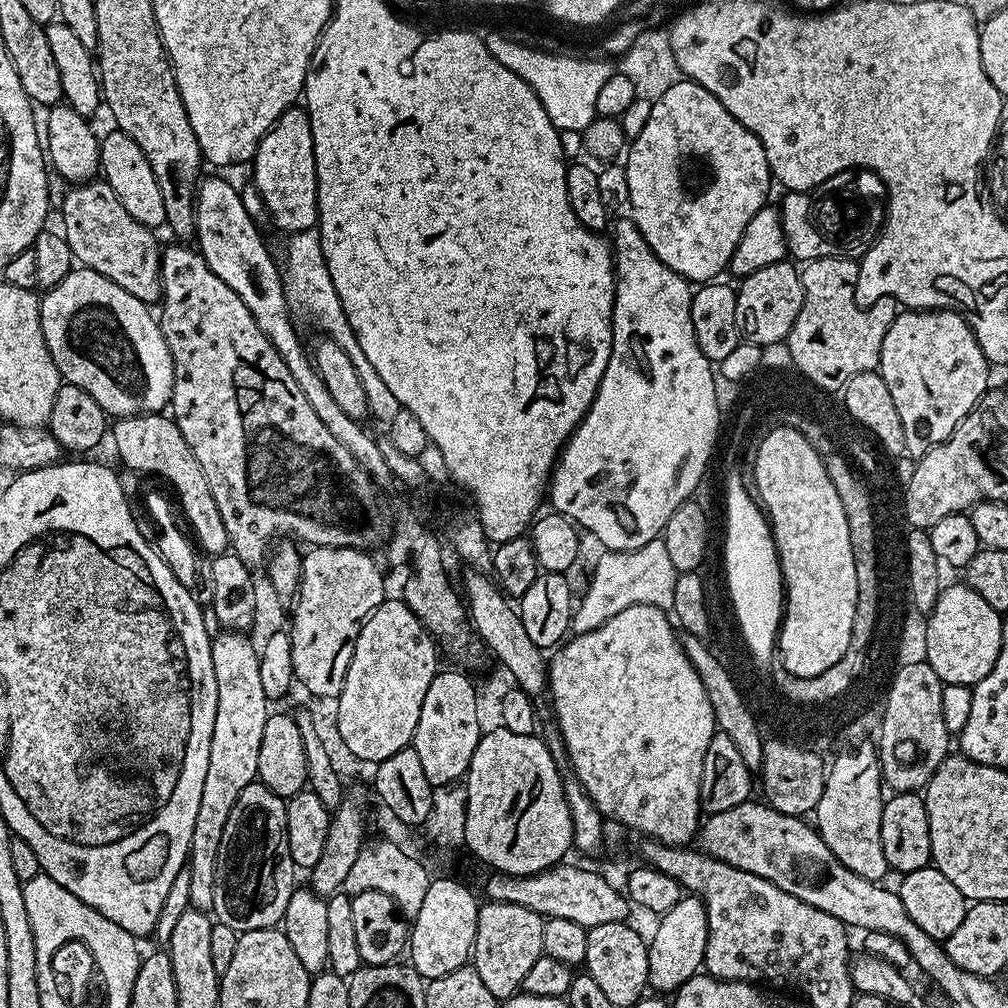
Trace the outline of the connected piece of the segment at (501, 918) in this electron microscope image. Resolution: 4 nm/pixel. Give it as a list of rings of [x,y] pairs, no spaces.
[[[484,902],[479,905],[479,910],[476,941],[472,944],[470,960],[478,970],[478,978],[482,978],[484,985],[490,989],[490,994],[494,994],[497,1001],[503,1002],[521,991],[522,978],[526,978],[530,966],[534,966],[534,962],[538,962],[538,958],[544,955],[542,930],[545,917],[534,910],[526,910],[526,906],[514,906],[506,902]]]

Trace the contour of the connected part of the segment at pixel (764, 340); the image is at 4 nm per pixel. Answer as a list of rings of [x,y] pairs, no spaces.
[[[787,259],[774,266],[762,266],[762,270],[743,277],[736,288],[736,321],[741,337],[747,343],[761,346],[787,341],[803,301],[804,291],[797,265]]]

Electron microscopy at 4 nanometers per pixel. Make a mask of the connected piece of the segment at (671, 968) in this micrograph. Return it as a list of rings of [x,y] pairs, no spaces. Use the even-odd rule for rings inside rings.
[[[681,895],[678,906],[670,906],[648,940],[648,988],[656,994],[672,994],[691,976],[704,968],[704,955],[708,941],[708,905],[699,895]]]

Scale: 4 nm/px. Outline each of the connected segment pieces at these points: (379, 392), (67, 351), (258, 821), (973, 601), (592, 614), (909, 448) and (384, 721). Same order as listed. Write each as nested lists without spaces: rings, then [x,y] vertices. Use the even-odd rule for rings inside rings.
[[[307,228],[304,232],[293,232],[289,240],[292,241],[284,252],[284,264],[282,260],[282,279],[289,309],[309,316],[321,328],[321,333],[331,336],[338,346],[342,346],[342,350],[346,350],[346,354],[350,354],[350,362],[354,362],[358,378],[362,378],[362,386],[366,386],[369,413],[384,420],[383,422],[391,422],[394,414],[400,412],[400,403],[398,398],[394,398],[394,394],[390,394],[390,386],[386,386],[386,382],[378,378],[378,370],[370,366],[366,354],[362,354],[362,346],[358,346],[358,338],[354,338],[354,330],[346,322],[342,302],[338,302],[338,290],[334,290],[334,282],[330,282],[330,270],[322,254],[319,231],[316,228]]]
[[[83,266],[73,267],[72,272],[66,274],[66,278],[62,278],[62,282],[58,282],[58,286],[47,289],[39,299],[42,335],[46,340],[46,347],[54,360],[54,365],[60,371],[60,379],[63,383],[73,384],[82,390],[86,390],[86,394],[90,394],[90,398],[94,398],[94,402],[98,402],[98,406],[102,406],[102,410],[112,418],[160,414],[171,405],[174,378],[176,377],[174,374],[174,362],[170,354],[170,346],[166,346],[166,338],[162,334],[157,317],[149,305],[142,303],[138,298],[134,298],[134,294],[122,290],[122,286],[110,282],[110,278],[106,278],[102,274]]]
[[[253,782],[238,794],[222,842],[214,878],[211,911],[219,923],[236,933],[275,928],[286,914],[286,902],[298,887],[298,869],[288,845],[288,806],[283,796],[275,796],[265,784]]]
[[[967,583],[941,587],[936,605],[926,616],[926,663],[945,684],[975,686],[994,666],[1002,642],[1002,616]]]
[[[657,538],[630,550],[613,552],[601,551],[596,565],[592,568],[592,577],[588,580],[588,589],[584,598],[575,605],[572,613],[571,631],[581,636],[590,630],[598,630],[602,622],[610,622],[614,614],[622,614],[630,606],[654,606],[670,610],[674,606],[674,582],[678,575],[674,562],[666,550],[663,539]]]
[[[904,310],[897,314],[890,330],[886,330],[886,338],[882,338],[878,371],[890,390],[890,398],[894,398],[898,418],[902,418],[902,434],[906,434],[905,453],[913,458],[924,456],[934,446],[950,438],[958,422],[972,412],[990,388],[988,359],[982,354],[972,328],[956,312]]]
[[[385,598],[369,614],[358,634],[358,642],[346,670],[346,682],[334,704],[336,732],[341,742],[348,747],[350,755],[369,760],[369,765],[375,766],[381,760],[390,758],[390,754],[398,754],[398,750],[411,745],[412,735],[418,726],[418,714],[422,714],[422,698],[426,698],[426,690],[430,690],[430,682],[438,671],[436,652],[437,641],[432,633],[424,629],[424,623],[403,599]]]

